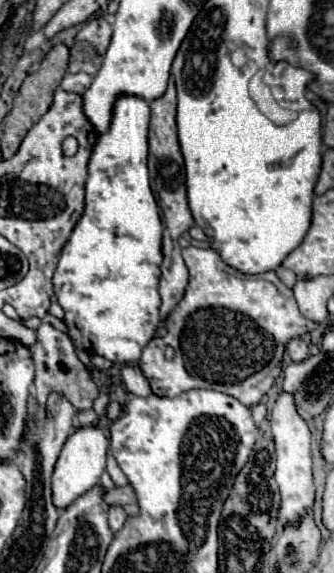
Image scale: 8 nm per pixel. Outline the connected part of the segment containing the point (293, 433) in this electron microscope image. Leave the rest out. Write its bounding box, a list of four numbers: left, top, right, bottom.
[270,392,314,524]

